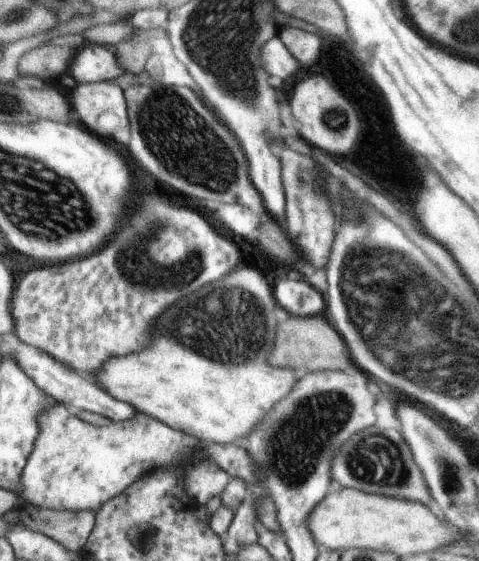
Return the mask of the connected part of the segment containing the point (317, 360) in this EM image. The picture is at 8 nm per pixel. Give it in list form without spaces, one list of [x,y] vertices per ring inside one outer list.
[[[291,316],[279,324],[279,333],[274,349],[268,357],[274,366],[293,368],[300,373],[321,370],[347,369],[355,365],[349,357],[349,349],[344,337],[331,329],[331,323],[323,317]]]

